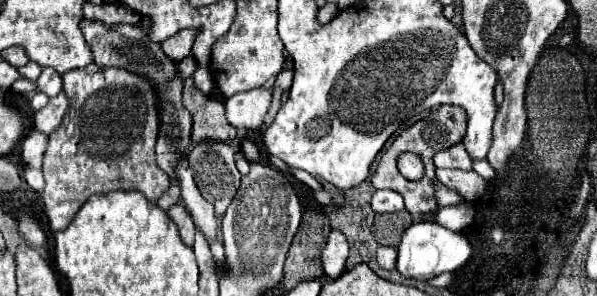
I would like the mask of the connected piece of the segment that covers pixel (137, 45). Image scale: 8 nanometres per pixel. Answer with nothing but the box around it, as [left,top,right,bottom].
[81,18,191,210]

